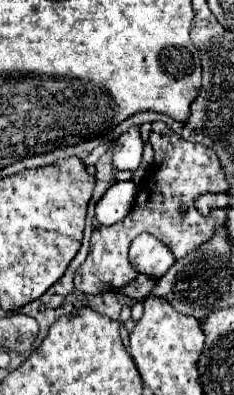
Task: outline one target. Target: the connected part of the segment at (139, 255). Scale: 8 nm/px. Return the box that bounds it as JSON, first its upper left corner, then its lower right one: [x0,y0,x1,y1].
[130,234,174,278]

